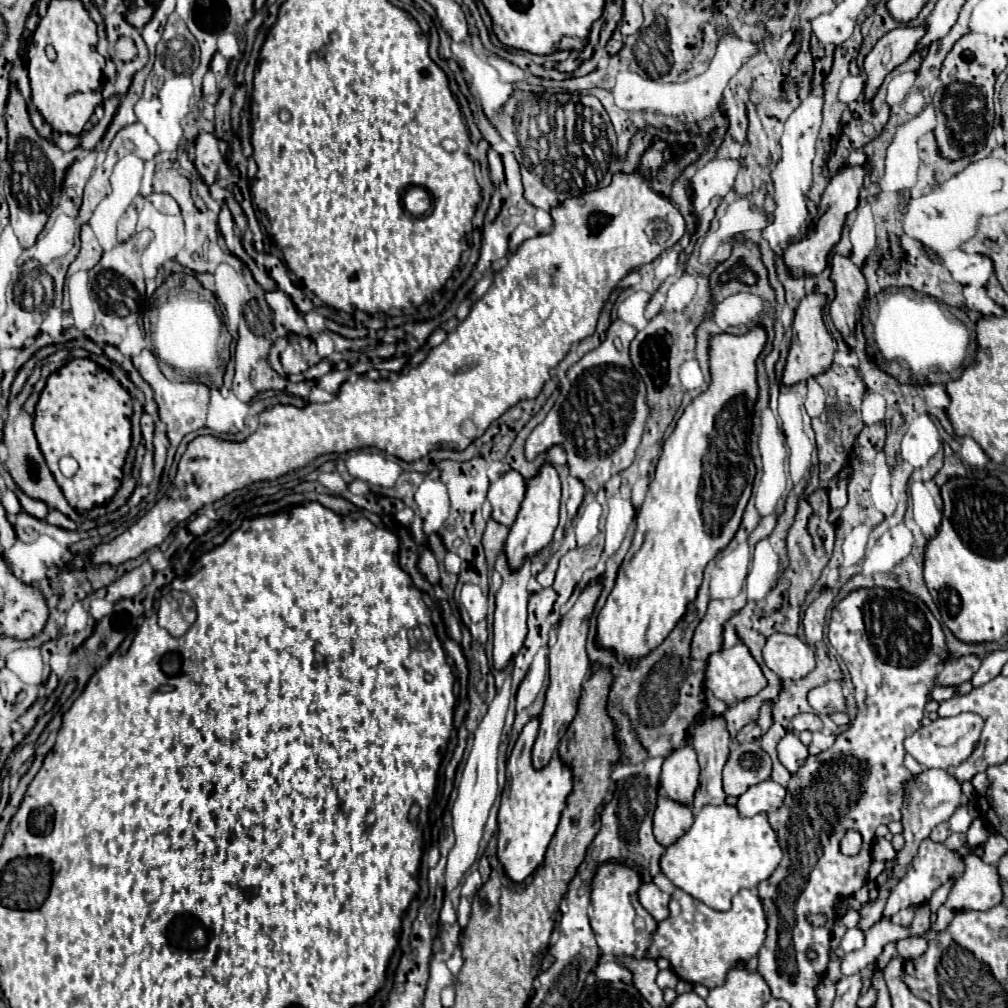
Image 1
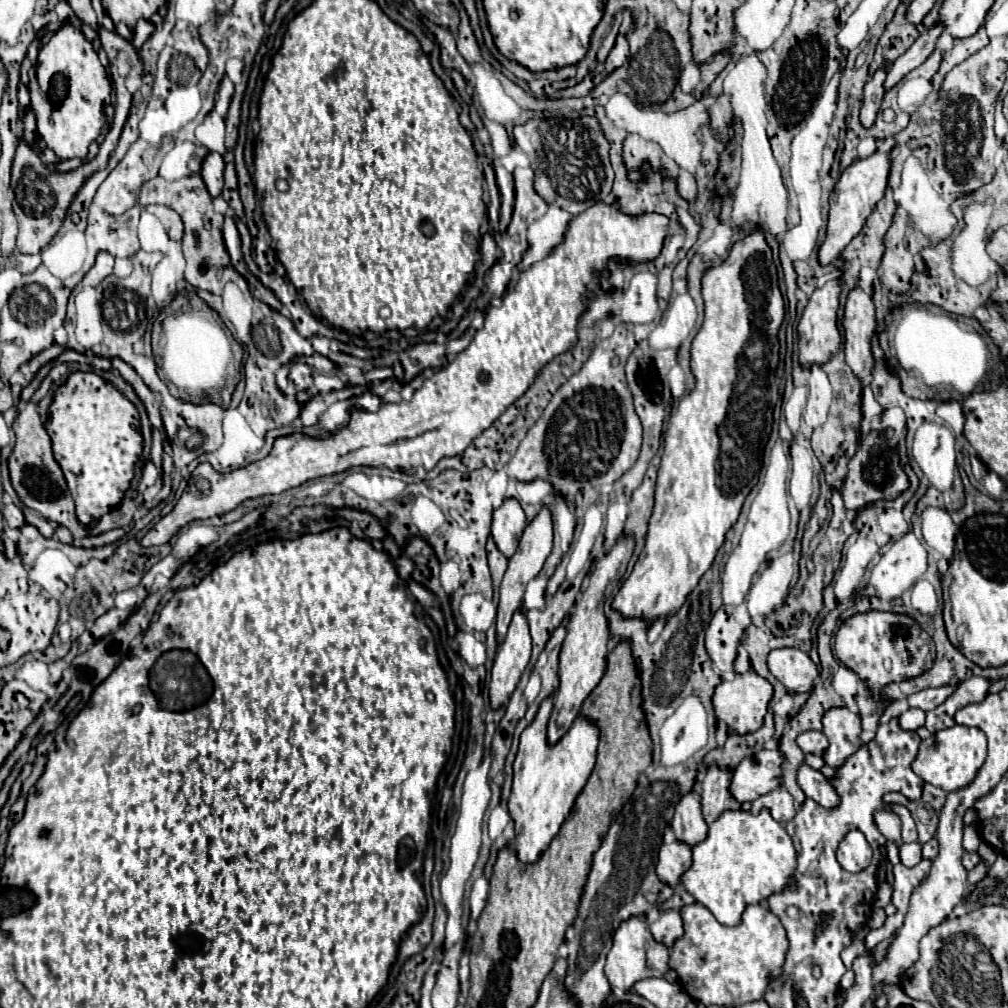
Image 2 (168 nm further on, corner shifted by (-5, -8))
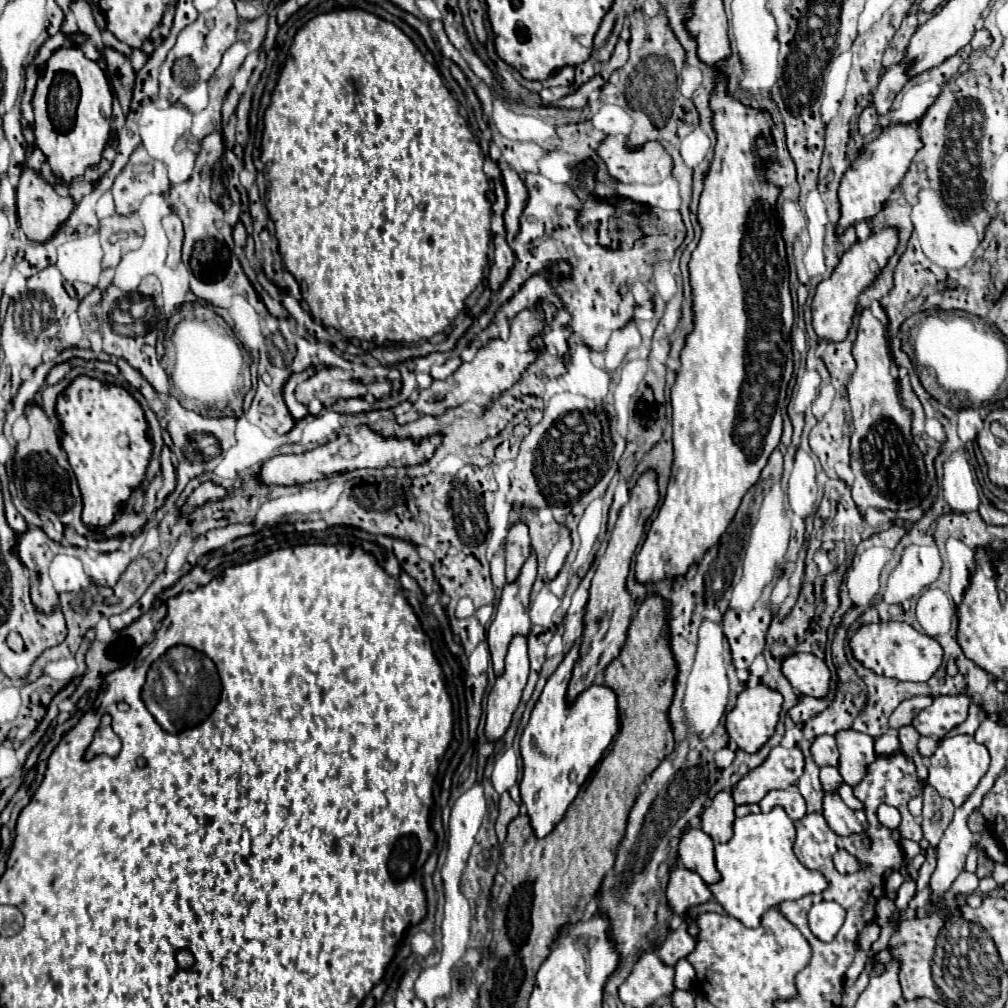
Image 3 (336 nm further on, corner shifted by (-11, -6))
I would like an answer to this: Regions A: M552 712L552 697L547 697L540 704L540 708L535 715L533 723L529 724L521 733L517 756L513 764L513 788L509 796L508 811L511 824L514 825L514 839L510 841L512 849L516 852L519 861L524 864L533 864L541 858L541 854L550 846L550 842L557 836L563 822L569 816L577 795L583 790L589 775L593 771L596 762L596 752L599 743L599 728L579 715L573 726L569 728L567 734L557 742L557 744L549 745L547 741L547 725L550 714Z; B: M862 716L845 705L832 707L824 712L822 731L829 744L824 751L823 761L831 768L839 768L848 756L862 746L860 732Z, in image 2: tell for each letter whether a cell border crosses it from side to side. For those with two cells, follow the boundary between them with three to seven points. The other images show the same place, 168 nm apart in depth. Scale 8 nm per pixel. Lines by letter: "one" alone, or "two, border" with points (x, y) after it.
A: one
B: one

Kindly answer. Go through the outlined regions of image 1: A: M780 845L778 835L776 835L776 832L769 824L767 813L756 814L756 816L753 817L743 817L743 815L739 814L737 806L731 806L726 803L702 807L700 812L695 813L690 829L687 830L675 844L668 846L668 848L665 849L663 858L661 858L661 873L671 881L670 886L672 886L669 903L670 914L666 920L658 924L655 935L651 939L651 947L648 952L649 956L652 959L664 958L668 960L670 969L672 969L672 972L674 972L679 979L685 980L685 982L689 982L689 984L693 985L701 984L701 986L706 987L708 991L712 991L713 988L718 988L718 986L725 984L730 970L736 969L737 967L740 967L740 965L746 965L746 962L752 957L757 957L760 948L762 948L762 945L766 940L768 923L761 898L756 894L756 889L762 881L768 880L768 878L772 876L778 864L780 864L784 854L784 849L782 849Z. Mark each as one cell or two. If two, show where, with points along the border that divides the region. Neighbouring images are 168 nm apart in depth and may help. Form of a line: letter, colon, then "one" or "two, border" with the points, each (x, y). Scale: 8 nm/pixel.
A: two, border (672, 888), (679, 887), (720, 911), (730, 907), (730, 901), (741, 889), (755, 890)

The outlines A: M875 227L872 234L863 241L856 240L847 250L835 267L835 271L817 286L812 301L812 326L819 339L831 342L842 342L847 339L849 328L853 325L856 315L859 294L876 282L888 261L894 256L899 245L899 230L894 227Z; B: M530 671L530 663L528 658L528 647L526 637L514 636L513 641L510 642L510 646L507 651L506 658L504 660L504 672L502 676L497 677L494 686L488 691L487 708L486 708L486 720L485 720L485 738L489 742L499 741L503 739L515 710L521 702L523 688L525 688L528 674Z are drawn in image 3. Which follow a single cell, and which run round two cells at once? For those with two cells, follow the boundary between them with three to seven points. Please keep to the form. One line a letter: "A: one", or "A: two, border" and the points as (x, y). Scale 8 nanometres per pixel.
A: one
B: one

